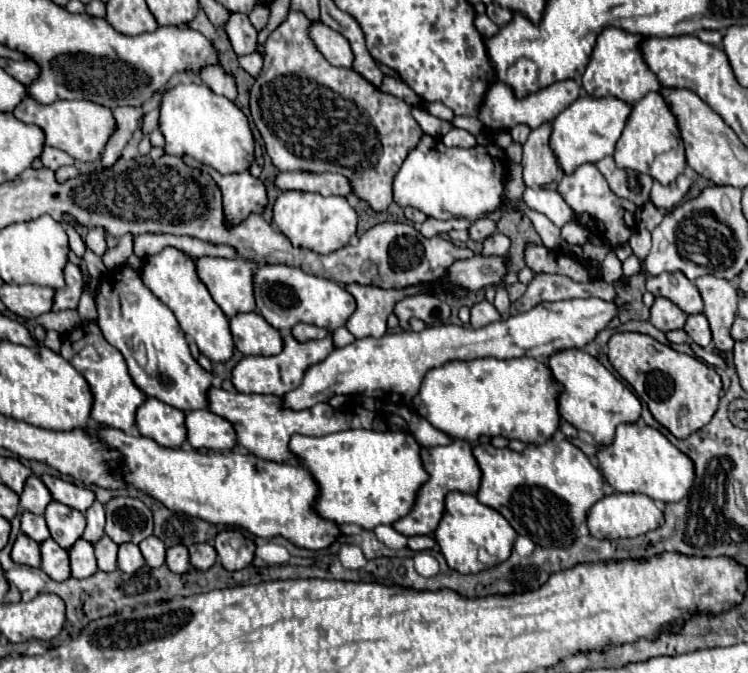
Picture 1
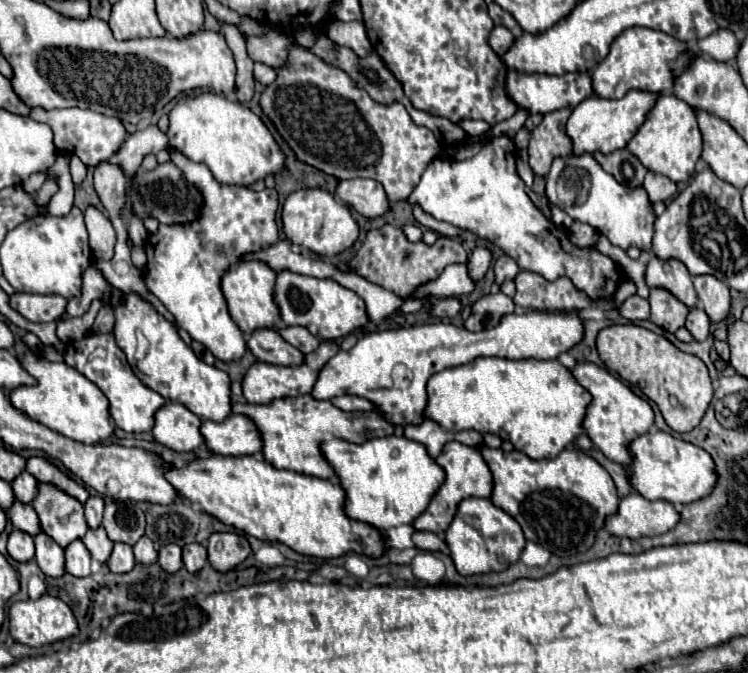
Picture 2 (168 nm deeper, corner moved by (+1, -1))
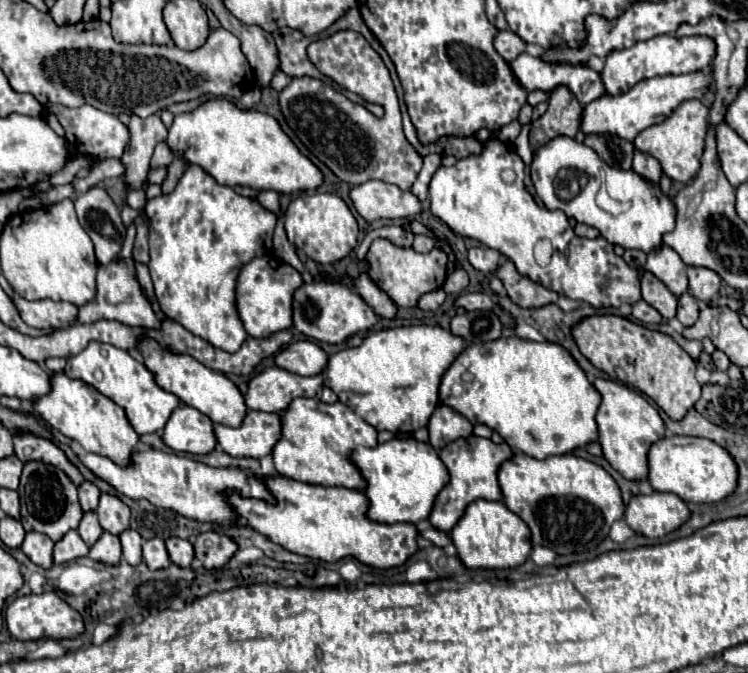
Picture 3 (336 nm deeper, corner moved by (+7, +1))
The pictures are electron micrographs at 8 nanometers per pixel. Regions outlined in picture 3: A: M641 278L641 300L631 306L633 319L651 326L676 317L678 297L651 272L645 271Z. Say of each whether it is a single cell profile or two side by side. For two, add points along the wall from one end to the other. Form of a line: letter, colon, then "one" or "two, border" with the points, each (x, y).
A: two, border (641, 299), (651, 305), (663, 319)

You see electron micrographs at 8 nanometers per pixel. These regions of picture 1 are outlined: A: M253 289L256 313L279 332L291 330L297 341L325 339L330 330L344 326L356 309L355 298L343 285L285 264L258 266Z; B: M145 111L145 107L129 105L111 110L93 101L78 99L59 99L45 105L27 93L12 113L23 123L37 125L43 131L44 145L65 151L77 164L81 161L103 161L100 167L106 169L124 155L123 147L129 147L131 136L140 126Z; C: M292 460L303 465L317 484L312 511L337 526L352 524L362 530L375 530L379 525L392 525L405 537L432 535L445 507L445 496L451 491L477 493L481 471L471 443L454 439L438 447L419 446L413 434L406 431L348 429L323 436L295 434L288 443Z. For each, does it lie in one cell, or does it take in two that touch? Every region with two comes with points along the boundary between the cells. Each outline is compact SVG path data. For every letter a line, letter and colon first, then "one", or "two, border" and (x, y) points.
A: two, border (291, 329), (297, 322), (307, 322), (317, 326), (324, 326), (329, 330)
B: two, border (112, 110), (115, 125), (108, 136), (98, 158), (99, 160)
C: two, border (419, 446), (419, 457), (427, 478), (418, 487), (409, 510), (391, 524)

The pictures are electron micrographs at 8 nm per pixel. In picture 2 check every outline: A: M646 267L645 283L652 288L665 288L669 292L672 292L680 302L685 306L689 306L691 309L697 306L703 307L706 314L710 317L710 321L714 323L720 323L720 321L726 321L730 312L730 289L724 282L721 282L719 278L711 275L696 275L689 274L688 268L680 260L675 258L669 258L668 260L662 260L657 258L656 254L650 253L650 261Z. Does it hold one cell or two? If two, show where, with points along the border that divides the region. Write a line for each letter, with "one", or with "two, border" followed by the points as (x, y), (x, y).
A: two, border (693, 277), (692, 284), (699, 305)

